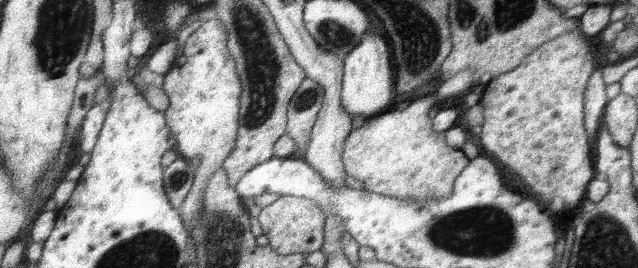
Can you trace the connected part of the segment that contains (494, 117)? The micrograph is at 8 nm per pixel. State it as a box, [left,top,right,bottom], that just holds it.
[479,32,593,208]

